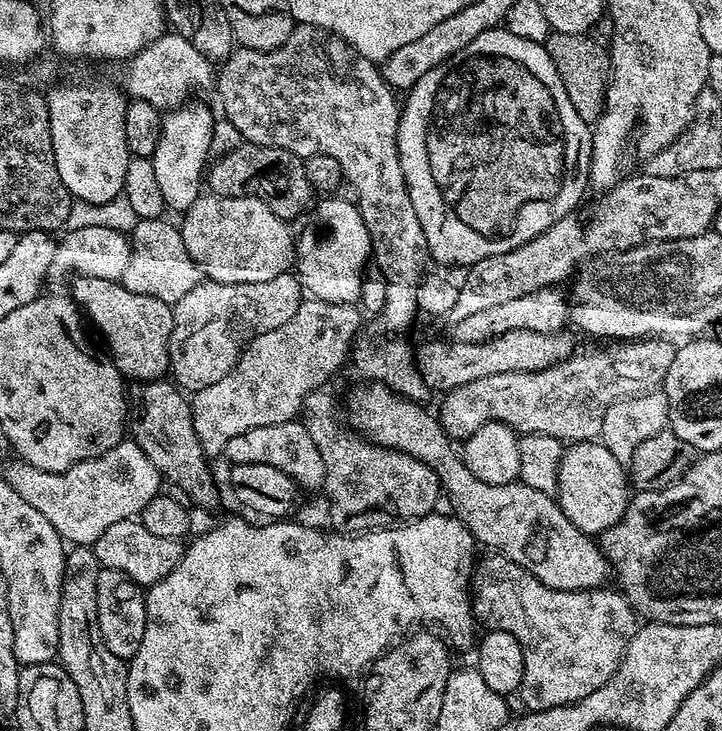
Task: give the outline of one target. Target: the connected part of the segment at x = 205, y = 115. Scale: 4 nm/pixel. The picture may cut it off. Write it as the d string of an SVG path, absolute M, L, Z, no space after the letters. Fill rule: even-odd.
M185 102L163 113L158 146L150 157L155 181L162 190L165 209L172 211L173 208L177 214L187 212L202 195L202 181L205 179L206 165L210 160L208 151L214 115L212 116L211 110L206 105L192 103Z

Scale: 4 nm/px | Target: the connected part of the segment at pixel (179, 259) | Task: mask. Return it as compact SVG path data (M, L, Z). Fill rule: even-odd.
M168 218L141 220L130 231L132 253L119 283L134 294L146 294L173 306L202 282L200 267L190 258L182 234Z

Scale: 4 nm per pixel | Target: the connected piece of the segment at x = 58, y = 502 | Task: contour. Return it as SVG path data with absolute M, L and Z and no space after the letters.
M130 438L121 440L106 454L72 464L70 469L64 472L38 470L29 463L14 460L14 463L7 469L3 469L2 474L10 482L11 488L17 490L18 494L22 495L22 498L40 514L44 514L50 524L58 530L60 536L74 546L93 545L97 538L101 537L115 522L137 517L145 508L146 503L152 501L162 490L160 488L160 484L162 485L160 471L150 462L150 458L142 453L142 448Z

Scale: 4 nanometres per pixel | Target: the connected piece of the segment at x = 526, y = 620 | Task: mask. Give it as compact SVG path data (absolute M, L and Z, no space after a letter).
M488 554L483 560L484 557L475 565L470 580L472 614L485 629L514 634L524 648L524 673L518 699L527 711L545 712L558 706L577 704L588 694L594 694L598 686L610 682L638 627L637 613L619 591L608 592L605 587L592 588L588 592L554 590L504 556Z

